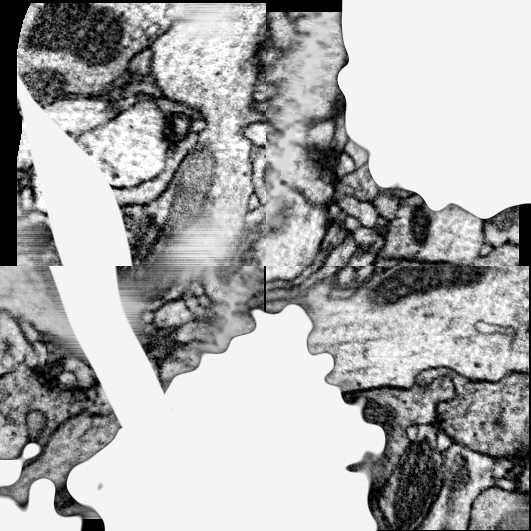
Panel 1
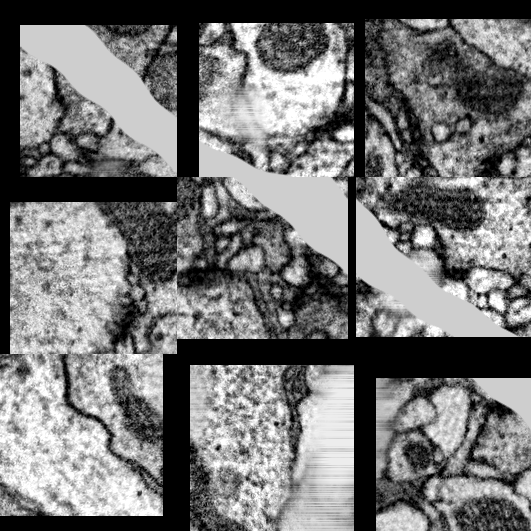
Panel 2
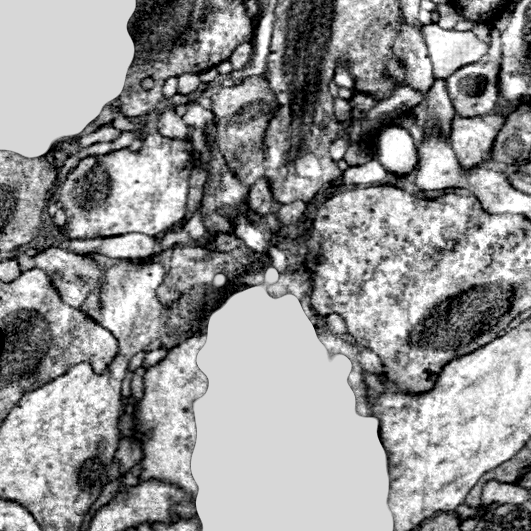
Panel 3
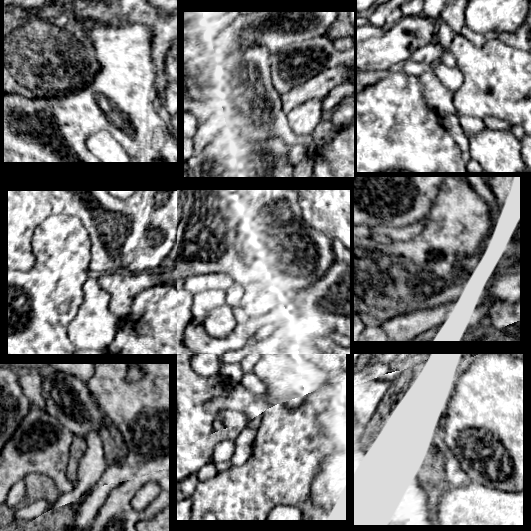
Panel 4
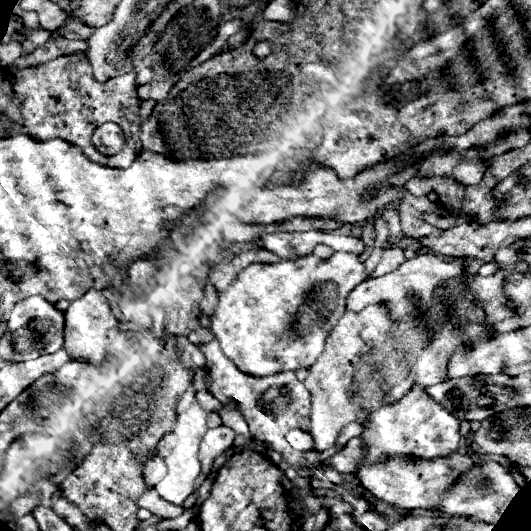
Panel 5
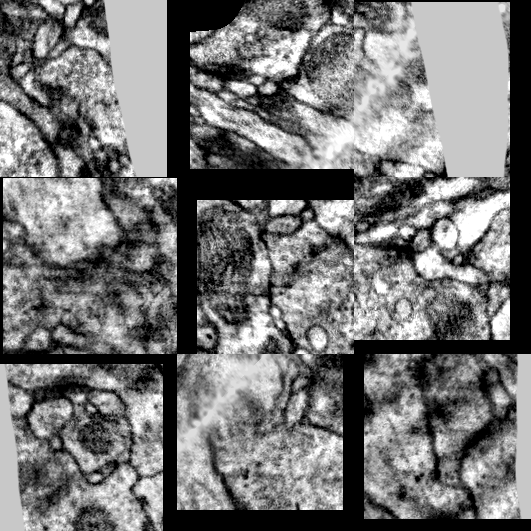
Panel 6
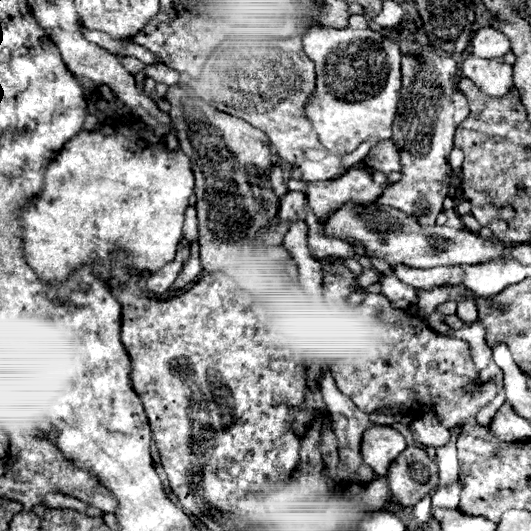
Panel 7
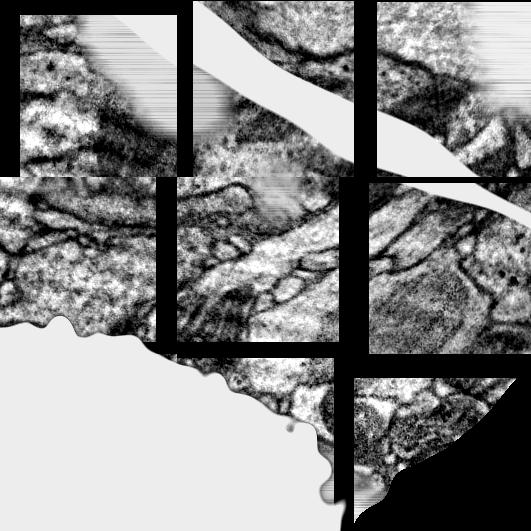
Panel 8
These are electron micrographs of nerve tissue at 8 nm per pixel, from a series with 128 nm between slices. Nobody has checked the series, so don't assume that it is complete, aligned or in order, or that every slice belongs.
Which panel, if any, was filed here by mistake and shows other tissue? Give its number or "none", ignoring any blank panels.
4

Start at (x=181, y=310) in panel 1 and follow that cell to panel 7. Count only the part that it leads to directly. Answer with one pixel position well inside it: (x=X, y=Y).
(x=357, y=186)

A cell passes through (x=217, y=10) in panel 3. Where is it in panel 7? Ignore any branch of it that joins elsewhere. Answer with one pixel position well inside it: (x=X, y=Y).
(x=504, y=156)

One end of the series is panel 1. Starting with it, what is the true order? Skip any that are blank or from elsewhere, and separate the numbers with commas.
1, 5, 8, 6, 7, 2, 3

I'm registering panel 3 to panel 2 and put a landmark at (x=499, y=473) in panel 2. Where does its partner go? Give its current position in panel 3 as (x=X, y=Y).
(x=511, y=6)

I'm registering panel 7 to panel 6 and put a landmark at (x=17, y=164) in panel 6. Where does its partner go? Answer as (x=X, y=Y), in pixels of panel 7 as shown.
(x=241, y=346)

